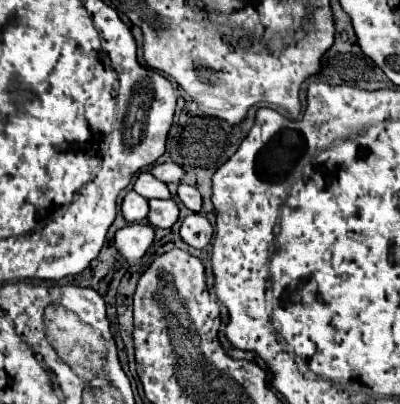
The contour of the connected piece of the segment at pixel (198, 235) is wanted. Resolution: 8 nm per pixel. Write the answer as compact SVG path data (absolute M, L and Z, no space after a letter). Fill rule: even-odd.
M188 214L182 220L180 236L192 248L204 248L212 240L212 224L202 214Z

